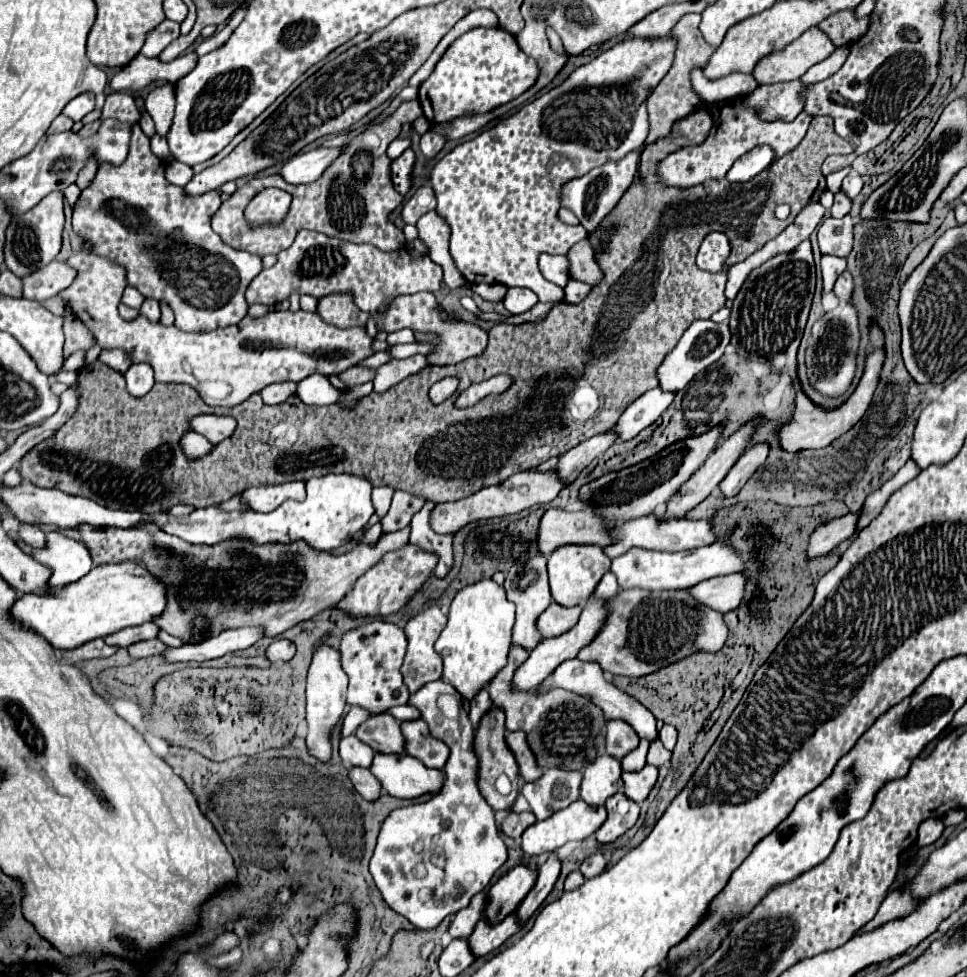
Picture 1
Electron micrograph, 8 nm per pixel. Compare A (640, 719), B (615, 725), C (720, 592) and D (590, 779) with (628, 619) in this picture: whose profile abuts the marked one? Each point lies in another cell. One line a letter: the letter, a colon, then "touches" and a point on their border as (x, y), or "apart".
A: touches (593, 662)
B: apart
C: touches (703, 603)
D: apart

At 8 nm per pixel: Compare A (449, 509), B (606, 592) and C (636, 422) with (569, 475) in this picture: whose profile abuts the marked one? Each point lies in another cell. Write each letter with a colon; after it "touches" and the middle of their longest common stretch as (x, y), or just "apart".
A: touches (558, 477)
B: apart
C: touches (615, 434)

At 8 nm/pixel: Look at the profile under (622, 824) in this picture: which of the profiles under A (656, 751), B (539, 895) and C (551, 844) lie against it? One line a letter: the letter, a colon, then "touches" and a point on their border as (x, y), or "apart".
A: apart
B: apart
C: touches (605, 817)

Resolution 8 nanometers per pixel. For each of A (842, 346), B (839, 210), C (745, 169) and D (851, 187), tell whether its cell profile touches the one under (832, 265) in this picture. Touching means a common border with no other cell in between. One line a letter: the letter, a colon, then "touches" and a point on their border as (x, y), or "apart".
A: touches (837, 279)
B: apart
C: apart
D: apart

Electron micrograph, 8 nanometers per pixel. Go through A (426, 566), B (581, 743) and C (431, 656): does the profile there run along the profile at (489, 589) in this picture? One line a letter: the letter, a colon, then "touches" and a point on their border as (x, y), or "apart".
A: apart
B: touches (501, 669)
C: touches (437, 651)

